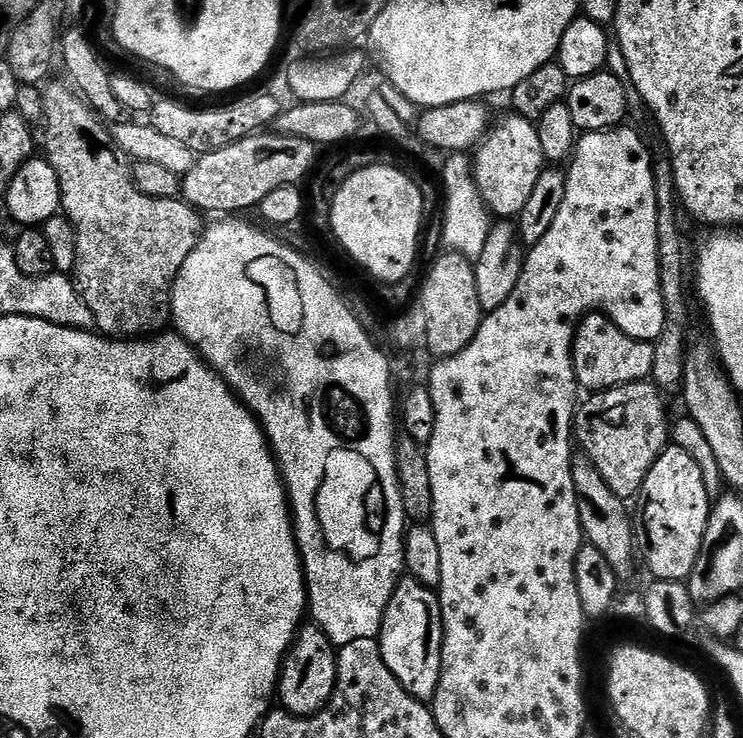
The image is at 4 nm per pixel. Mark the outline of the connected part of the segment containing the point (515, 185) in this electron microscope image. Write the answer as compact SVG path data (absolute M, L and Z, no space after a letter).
M515 114L500 125L489 127L474 152L472 175L482 194L489 213L496 218L516 218L526 206L538 178L544 172L546 161L542 154L542 142L538 142L538 130L533 121Z

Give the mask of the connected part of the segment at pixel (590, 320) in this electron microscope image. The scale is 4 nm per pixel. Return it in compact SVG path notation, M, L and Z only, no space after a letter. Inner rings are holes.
M590 312L580 319L576 337L572 343L572 365L576 371L576 382L589 393L605 392L623 384L645 380L652 373L655 345L651 341L639 340L631 331L623 332L611 315Z

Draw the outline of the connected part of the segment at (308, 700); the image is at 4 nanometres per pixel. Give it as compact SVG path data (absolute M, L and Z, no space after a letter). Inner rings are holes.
M314 622L301 627L288 647L280 666L280 682L278 685L279 707L294 718L312 716L315 712L328 707L328 699L336 689L336 657L337 645Z

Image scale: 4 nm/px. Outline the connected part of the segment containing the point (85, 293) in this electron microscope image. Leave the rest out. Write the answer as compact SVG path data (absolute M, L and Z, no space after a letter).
M60 84L43 85L44 99L44 115L42 119L42 127L44 126L44 136L42 132L42 152L46 157L48 164L54 166L54 170L58 174L58 182L60 183L60 202L62 205L63 215L68 217L69 222L74 226L74 230L78 234L78 262L74 273L74 283L80 296L86 302L86 306L90 306L90 314L94 314L94 322L96 328L99 329L105 337L108 338L148 338L153 334L160 334L165 331L164 327L169 327L170 320L170 301L172 299L172 283L178 278L178 274L182 270L182 266L186 262L186 258L190 258L190 254L194 254L194 246L198 246L198 242L204 237L204 229L206 227L205 217L197 208L192 208L184 203L183 199L177 198L167 200L166 198L150 198L146 194L142 194L138 190L138 186L132 177L132 164L129 157L124 155L124 151L112 143L112 133L106 127L105 121L101 120L88 103L84 101L83 96L75 90L63 88Z

